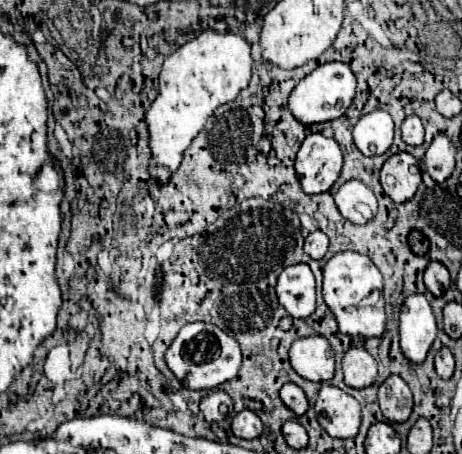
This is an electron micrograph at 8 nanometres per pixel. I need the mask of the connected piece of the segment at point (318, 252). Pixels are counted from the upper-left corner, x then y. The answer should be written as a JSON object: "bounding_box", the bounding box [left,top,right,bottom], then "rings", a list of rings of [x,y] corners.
{"bounding_box":[305,229,329,259],"rings":[[[319,229],[309,233],[305,239],[305,253],[311,259],[321,259],[327,253],[327,247],[329,247],[329,237]]]}

